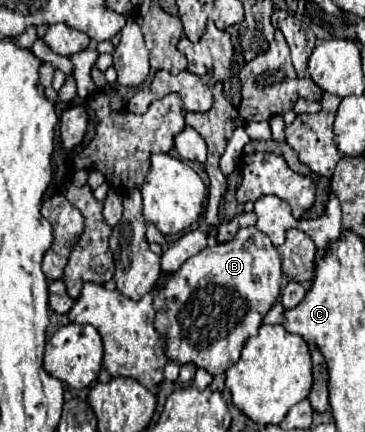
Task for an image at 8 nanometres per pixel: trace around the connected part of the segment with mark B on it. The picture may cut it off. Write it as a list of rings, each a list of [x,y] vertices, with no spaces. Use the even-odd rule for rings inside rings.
[[[256,226],[242,228],[234,240],[218,244],[216,248],[204,248],[188,258],[180,270],[170,274],[154,298],[154,326],[156,332],[166,338],[166,358],[180,366],[196,364],[212,376],[224,374],[238,362],[246,338],[258,334],[264,316],[278,300],[280,286],[280,254],[270,238]],[[210,288],[216,290],[210,292],[212,300],[226,298],[226,302],[204,302],[200,294]]]

